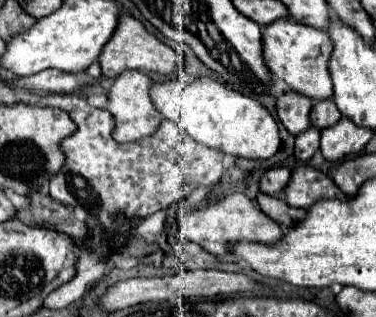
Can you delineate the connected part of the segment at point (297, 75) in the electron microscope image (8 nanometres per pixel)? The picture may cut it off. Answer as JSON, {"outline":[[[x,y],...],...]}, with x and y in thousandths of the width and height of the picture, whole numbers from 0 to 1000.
{"outline":[[[753,54],[699,85],[694,136],[699,136],[699,186],[721,237],[747,243],[779,287],[816,300],[832,319],[886,306],[886,262],[870,224],[870,192],[880,180],[886,142],[870,123],[864,98],[848,98],[806,73],[790,73],[769,54]]]}

